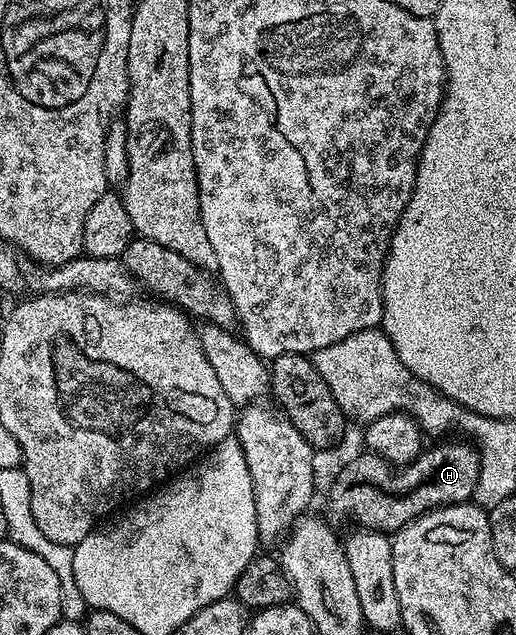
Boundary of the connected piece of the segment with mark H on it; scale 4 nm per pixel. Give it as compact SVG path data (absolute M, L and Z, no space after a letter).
M439 441L436 447L428 446L423 450L412 463L407 464L405 467L396 467L392 464L387 463L379 455L374 455L372 451L364 450L362 454L354 458L348 464L343 465L341 473L336 477L334 483L332 483L330 490L326 492L325 498L327 498L327 507L336 515L339 519L351 518L355 525L360 528L367 528L371 531L379 531L384 533L394 533L400 531L405 524L411 523L417 517L421 517L427 511L433 511L436 507L448 507L454 503L466 503L472 498L477 489L477 481L479 480L479 453L478 450L470 442L462 441L463 443L447 443L451 441Z

